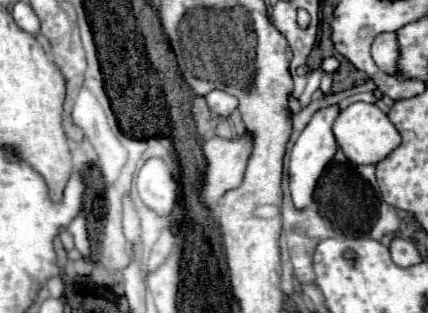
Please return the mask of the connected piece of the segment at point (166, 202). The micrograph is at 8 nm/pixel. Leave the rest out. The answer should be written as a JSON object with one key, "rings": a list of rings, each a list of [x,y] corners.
{"rings":[[[162,157],[148,159],[136,175],[136,189],[142,203],[156,215],[172,213],[178,199],[178,183],[172,177],[172,167]]]}

